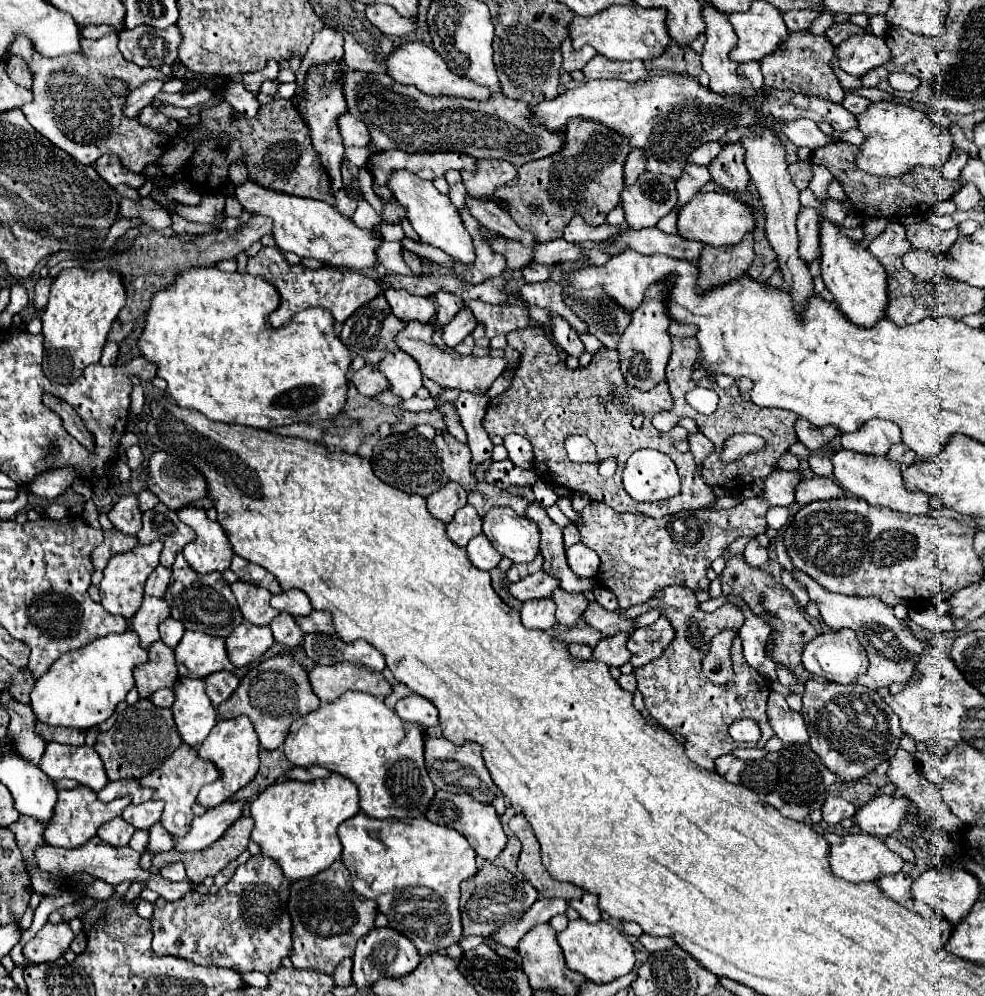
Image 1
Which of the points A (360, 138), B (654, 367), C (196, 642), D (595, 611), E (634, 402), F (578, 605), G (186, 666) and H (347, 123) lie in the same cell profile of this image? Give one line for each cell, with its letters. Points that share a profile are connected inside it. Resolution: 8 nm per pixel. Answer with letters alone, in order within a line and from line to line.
A H
B
C G
D
E
F

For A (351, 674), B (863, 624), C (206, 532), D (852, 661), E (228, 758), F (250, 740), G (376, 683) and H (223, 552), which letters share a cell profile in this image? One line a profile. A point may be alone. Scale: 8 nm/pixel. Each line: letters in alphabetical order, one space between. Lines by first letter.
A G
B
C H
D
E F

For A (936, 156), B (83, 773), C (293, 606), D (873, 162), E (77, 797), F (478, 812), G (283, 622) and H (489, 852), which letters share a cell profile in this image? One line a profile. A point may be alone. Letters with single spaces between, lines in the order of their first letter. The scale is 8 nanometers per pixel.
A D
B
C
E
F H
G

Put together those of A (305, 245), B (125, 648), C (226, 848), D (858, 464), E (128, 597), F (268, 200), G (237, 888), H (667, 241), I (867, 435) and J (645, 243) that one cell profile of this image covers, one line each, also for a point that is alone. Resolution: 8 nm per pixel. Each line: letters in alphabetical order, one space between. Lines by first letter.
A F
B
C
D
E
G
H J
I

